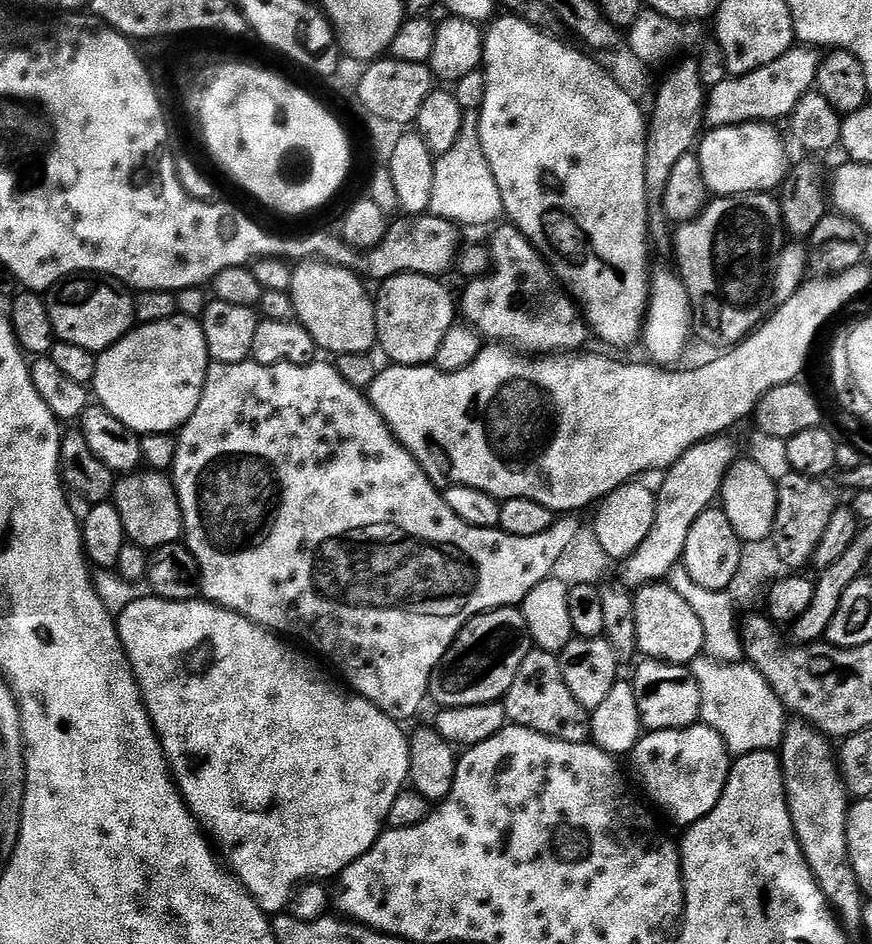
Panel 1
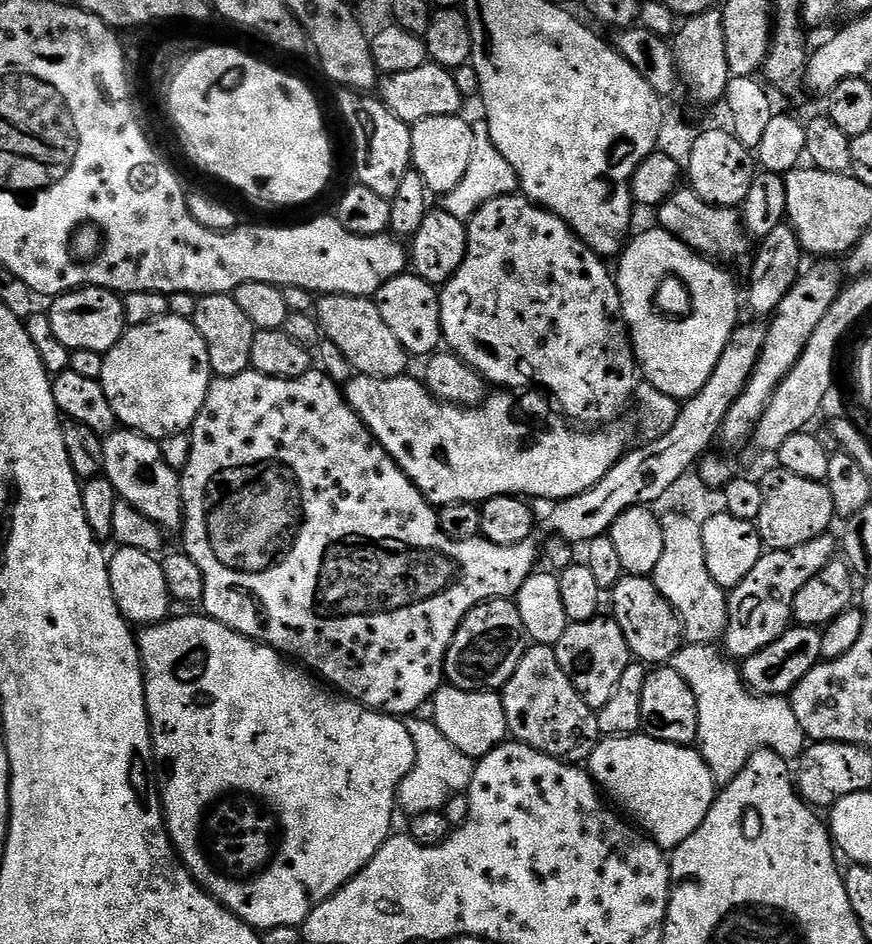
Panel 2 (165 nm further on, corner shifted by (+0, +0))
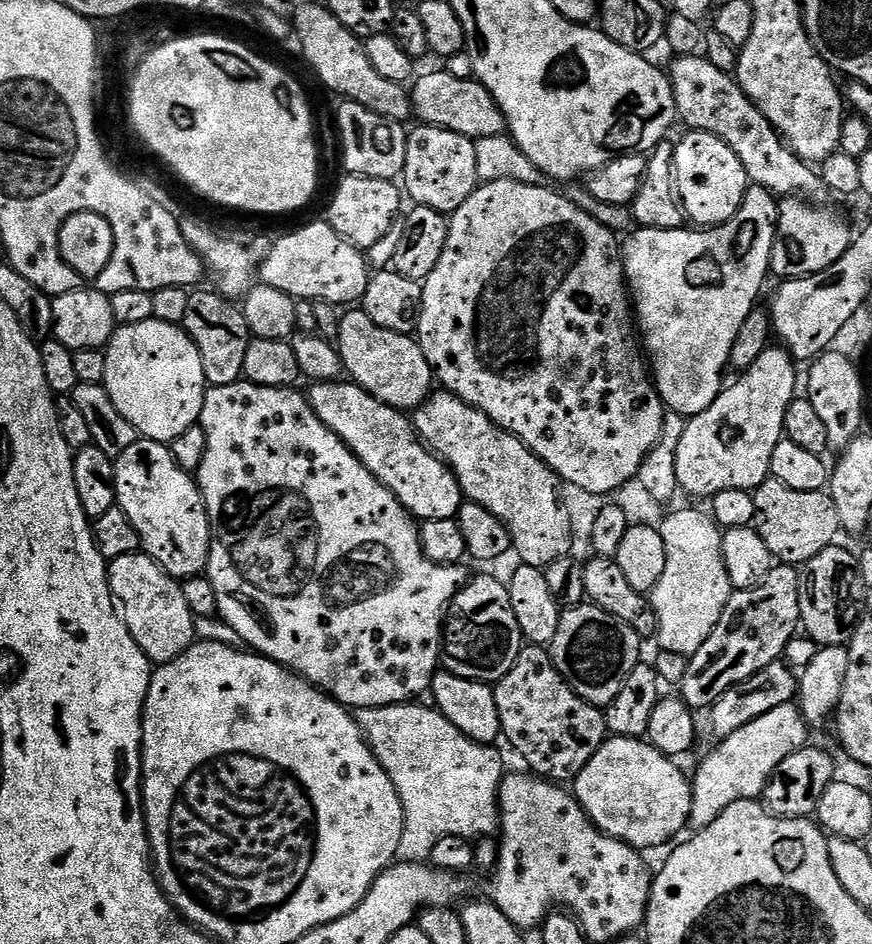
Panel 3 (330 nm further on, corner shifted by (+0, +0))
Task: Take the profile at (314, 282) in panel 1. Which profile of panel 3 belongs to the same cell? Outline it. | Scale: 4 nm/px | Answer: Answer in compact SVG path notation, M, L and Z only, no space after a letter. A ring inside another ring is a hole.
M348 310L341 315L338 338L334 343L340 349L344 370L351 383L366 389L386 406L414 410L433 391L432 367L430 362L426 362L426 354L422 354L415 339L370 322L363 310Z

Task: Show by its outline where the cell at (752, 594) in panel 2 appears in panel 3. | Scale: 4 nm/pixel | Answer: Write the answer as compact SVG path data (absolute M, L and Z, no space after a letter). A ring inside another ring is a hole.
M777 563L758 586L733 591L718 626L714 626L710 638L702 642L702 650L691 656L686 666L686 674L678 685L679 695L689 708L711 708L719 696L730 690L730 686L746 682L746 678L758 674L758 670L766 666L777 663L785 655L787 644L797 635L800 628L800 577L801 573L793 565Z

